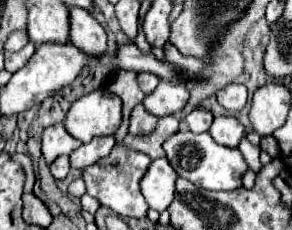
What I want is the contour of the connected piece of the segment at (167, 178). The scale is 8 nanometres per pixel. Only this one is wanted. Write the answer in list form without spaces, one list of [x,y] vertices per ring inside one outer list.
[[[157,158],[149,164],[145,176],[141,178],[141,194],[145,196],[149,208],[163,212],[175,198],[177,174],[169,166],[167,158]]]

